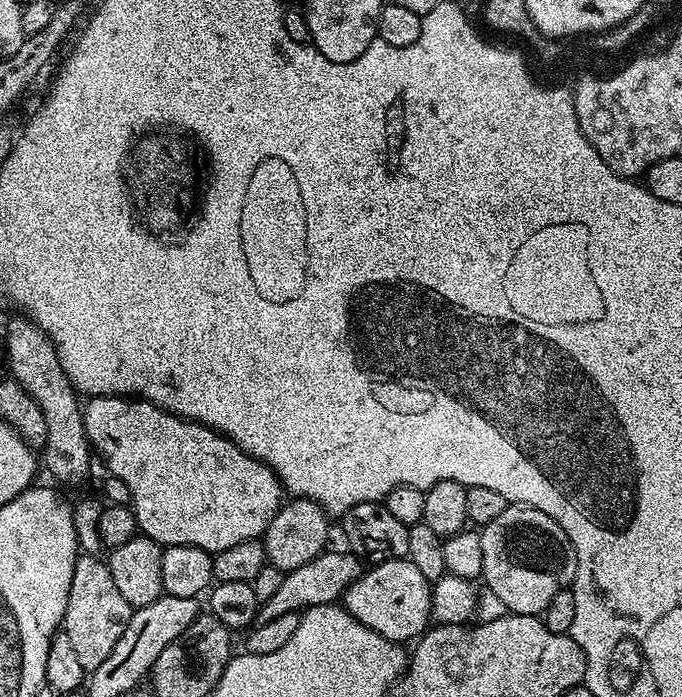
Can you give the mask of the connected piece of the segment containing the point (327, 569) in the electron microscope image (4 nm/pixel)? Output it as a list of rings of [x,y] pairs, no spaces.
[[[325,550],[306,562],[306,566],[298,566],[298,570],[284,573],[282,586],[278,586],[278,590],[274,590],[274,594],[270,594],[270,598],[263,600],[257,607],[255,623],[274,622],[274,618],[282,618],[282,614],[301,613],[305,608],[335,605],[343,597],[344,591],[360,576],[362,564],[347,550],[332,551]]]

